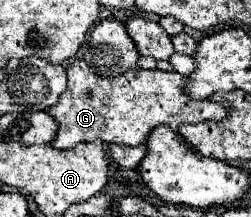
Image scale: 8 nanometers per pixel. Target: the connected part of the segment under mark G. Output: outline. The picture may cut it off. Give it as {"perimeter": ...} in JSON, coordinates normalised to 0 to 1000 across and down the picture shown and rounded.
{"perimeter":[[[291,281],[267,309],[267,410],[259,429],[235,447],[227,484],[195,493],[187,521],[235,558],[227,576],[227,631],[203,650],[203,668],[219,687],[283,687],[307,659],[331,650],[378,650],[402,641],[410,659],[466,659],[466,668],[562,668],[578,659],[594,604],[618,576],[673,576],[689,604],[705,604],[705,585],[721,567],[801,567],[801,558],[880,558],[896,539],[896,502],[880,502],[873,475],[833,475],[833,465],[769,465],[753,456],[753,438],[737,429],[737,373],[745,355],[713,346],[713,336],[665,336],[665,327],[514,327],[466,355],[402,355],[371,327],[347,318],[339,281]]]}

